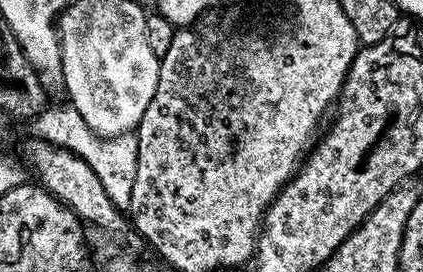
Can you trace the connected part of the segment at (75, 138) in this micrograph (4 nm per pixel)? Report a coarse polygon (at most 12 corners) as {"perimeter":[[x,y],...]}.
{"perimeter":[[70,105],[34,136],[85,159],[115,206],[131,206],[136,134],[99,137]]}

